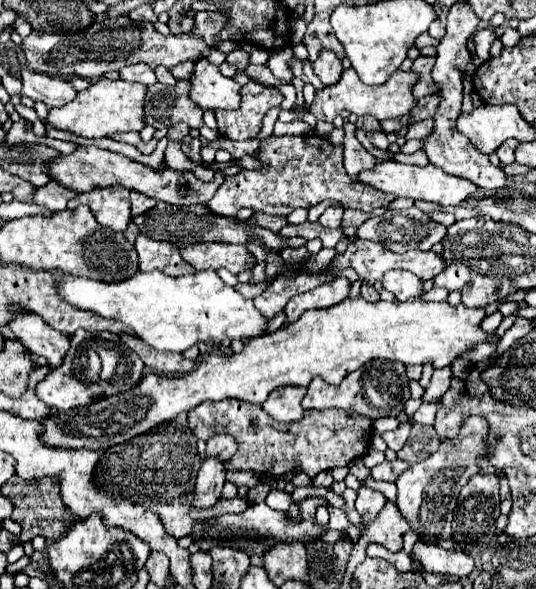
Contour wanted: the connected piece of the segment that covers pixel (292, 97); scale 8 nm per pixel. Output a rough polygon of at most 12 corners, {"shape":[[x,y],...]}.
{"shape":[[291,84],[279,86],[284,96],[282,109],[292,109],[296,101],[296,90]]}

